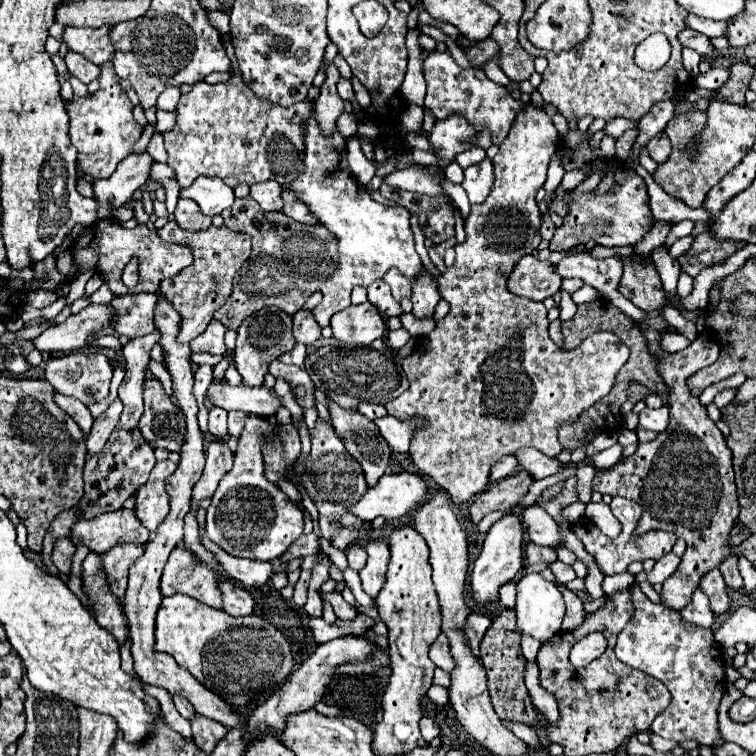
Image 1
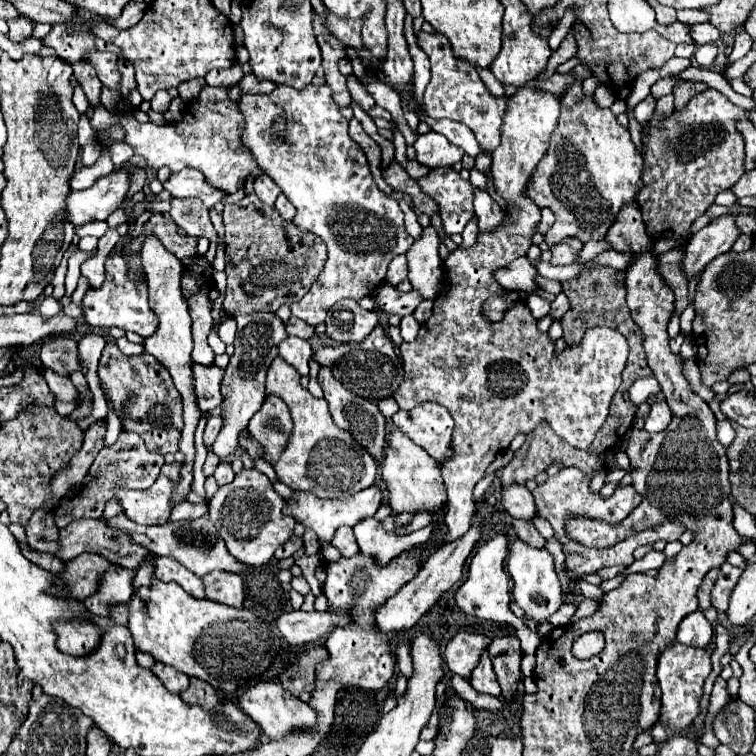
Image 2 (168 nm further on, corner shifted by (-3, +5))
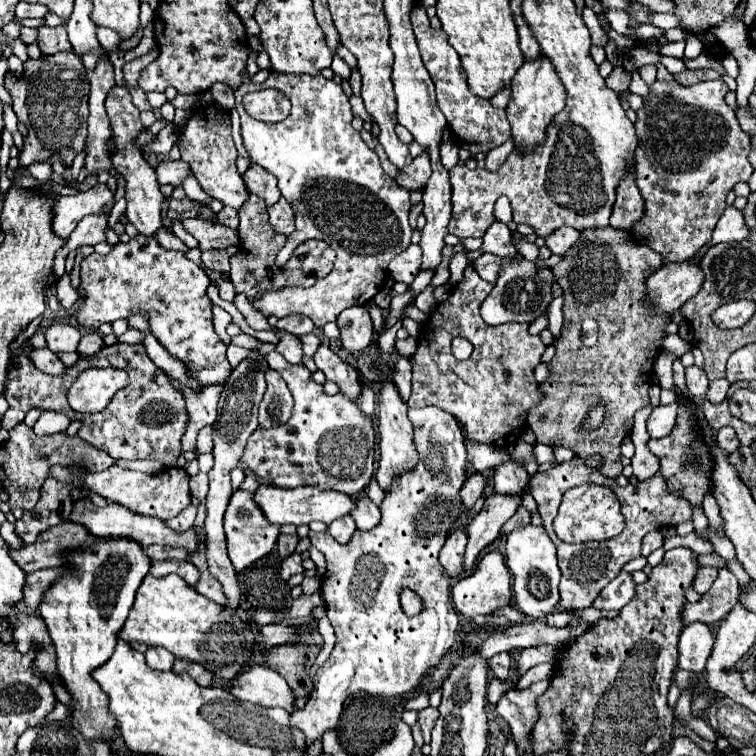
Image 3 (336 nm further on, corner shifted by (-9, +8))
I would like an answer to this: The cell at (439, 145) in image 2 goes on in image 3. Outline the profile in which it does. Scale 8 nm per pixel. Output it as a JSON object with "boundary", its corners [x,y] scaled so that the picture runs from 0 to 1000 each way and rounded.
{"boundary":[[[557,201],[546,214],[530,225],[530,233],[522,238],[530,249],[554,251],[570,233],[570,212],[565,212],[565,201]]]}

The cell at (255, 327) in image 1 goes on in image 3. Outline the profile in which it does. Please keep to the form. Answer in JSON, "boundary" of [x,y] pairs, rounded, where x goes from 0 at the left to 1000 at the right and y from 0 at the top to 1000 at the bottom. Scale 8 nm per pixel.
{"boundary":[[[329,463],[327,474],[316,479],[316,484],[306,492],[298,516],[292,519],[290,526],[290,550],[287,558],[282,561],[282,585],[284,585],[284,616],[276,624],[276,653],[274,653],[274,688],[271,688],[271,704],[274,704],[274,743],[279,759],[295,772],[295,780],[303,791],[298,804],[311,804],[316,799],[316,772],[313,772],[313,757],[300,735],[300,722],[298,722],[298,704],[295,704],[295,680],[303,667],[303,659],[308,653],[306,646],[306,632],[303,624],[311,619],[319,608],[319,601],[324,595],[327,579],[337,571],[340,566],[340,540],[343,532],[348,529],[348,521],[353,516],[351,505],[351,492],[356,487],[353,471],[345,468],[343,463]]]}

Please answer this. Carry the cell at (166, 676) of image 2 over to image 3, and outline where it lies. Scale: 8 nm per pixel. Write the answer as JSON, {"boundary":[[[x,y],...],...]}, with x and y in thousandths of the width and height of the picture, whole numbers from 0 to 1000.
{"boundary":[[[197,857],[192,862],[192,870],[194,870],[194,878],[205,886],[213,886],[213,889],[229,886],[231,868],[226,868],[226,862],[221,862],[218,857]]]}

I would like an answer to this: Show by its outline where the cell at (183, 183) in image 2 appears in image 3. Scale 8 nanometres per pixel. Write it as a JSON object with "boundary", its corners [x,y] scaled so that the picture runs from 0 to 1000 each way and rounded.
{"boundary":[[[226,212],[213,214],[205,228],[208,228],[210,243],[226,243],[231,249],[239,246],[247,233],[255,233],[253,222],[247,222],[247,217],[242,212],[234,212],[234,214],[226,214]]]}

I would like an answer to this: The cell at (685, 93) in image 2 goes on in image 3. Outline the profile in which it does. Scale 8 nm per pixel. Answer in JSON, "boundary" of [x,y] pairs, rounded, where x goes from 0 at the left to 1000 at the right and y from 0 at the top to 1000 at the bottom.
{"boundary":[[[927,90],[927,93],[906,93],[903,98],[896,98],[893,101],[893,106],[901,114],[917,114],[917,111],[933,108],[938,103],[948,103],[948,95],[946,93],[938,93],[938,90]]]}

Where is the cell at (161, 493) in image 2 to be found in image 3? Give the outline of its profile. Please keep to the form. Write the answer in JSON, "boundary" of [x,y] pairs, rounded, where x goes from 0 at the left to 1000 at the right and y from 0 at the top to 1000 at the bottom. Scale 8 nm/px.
{"boundary":[[[147,616],[136,624],[118,624],[112,630],[112,643],[136,656],[142,664],[155,664],[165,672],[171,672],[179,680],[189,683],[205,683],[213,688],[226,688],[234,683],[245,669],[253,667],[253,651],[250,651],[250,627],[242,619],[218,619],[210,627],[189,627],[189,624],[173,624],[163,622],[157,616]]]}

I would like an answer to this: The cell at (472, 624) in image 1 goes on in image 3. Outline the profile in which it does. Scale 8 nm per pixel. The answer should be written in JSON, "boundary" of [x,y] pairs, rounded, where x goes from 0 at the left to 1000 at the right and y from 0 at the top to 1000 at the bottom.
{"boundary":[[[726,897],[704,903],[694,913],[671,913],[663,926],[657,929],[657,942],[671,952],[676,960],[676,971],[681,976],[687,997],[702,995],[702,981],[700,981],[700,968],[705,966],[705,958],[713,947],[708,937],[708,923],[718,918],[726,907]]]}

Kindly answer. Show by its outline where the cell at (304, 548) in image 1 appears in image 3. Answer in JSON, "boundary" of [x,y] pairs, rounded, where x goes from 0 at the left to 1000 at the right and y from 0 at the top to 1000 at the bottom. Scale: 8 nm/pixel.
{"boundary":[[[372,706],[369,714],[366,714],[366,730],[369,730],[369,735],[377,738],[385,730],[390,730],[393,717],[396,717],[396,709],[393,706]]]}

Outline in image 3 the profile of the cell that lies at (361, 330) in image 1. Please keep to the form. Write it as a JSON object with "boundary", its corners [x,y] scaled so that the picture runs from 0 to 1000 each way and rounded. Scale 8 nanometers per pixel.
{"boundary":[[[472,402],[472,405],[456,407],[451,413],[448,423],[443,423],[443,426],[451,439],[451,455],[462,466],[472,468],[493,452],[493,423],[483,405]]]}

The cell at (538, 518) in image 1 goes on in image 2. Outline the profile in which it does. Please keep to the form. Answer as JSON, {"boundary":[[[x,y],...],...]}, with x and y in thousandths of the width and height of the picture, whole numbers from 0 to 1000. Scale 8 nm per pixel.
{"boundary":[[[676,639],[676,642],[665,644],[665,649],[663,649],[663,668],[679,687],[702,689],[708,684],[705,657],[702,657],[702,649],[694,642]]]}

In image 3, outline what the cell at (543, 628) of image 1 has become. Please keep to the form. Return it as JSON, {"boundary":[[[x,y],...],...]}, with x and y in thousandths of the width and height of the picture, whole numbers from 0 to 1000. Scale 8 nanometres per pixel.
{"boundary":[[[705,693],[694,698],[684,698],[671,709],[668,722],[668,746],[679,759],[679,786],[681,802],[697,812],[702,820],[721,820],[726,812],[737,807],[739,799],[739,749],[734,735],[734,720],[724,709],[718,698]]]}

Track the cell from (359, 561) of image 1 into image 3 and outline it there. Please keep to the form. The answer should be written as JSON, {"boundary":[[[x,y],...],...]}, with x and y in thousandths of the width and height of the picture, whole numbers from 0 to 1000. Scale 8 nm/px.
{"boundary":[[[454,683],[443,690],[435,693],[435,706],[448,717],[448,720],[462,720],[464,717],[464,709],[470,706],[470,690],[464,683]]]}

